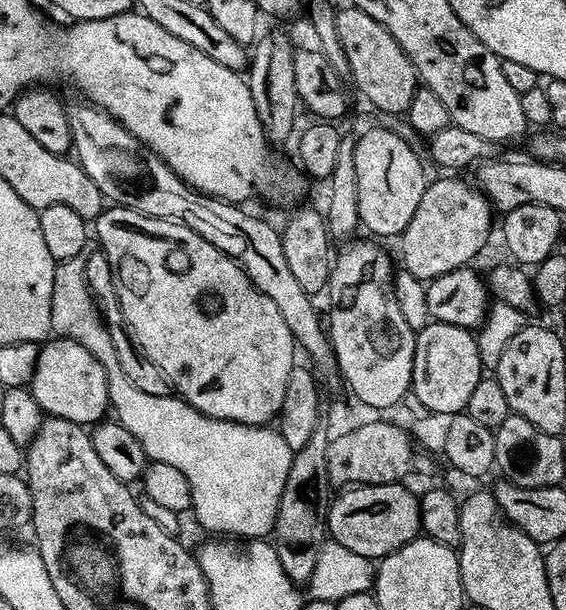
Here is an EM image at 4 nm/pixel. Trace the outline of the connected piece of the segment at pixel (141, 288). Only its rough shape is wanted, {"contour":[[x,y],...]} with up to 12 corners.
{"contour":[[192,229],[94,236],[137,349],[202,414],[280,415],[292,328]]}

